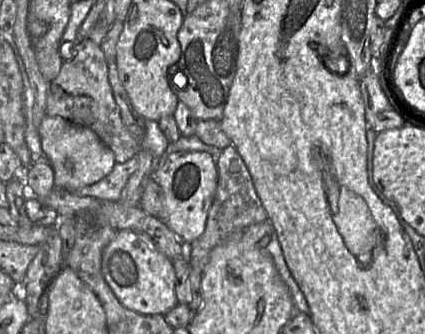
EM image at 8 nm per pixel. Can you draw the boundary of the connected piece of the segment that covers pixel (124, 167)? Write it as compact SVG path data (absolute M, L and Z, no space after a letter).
M138 156L125 163L115 163L112 172L95 184L83 187L74 194L107 201L120 201L121 193L130 176L138 169Z

